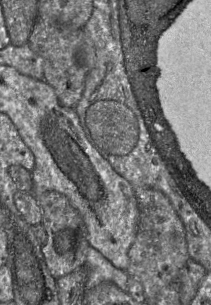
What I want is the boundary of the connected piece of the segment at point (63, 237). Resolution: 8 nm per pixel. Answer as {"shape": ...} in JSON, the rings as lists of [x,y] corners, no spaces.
{"shape":[[[47,191],[41,194],[32,194],[42,211],[41,224],[47,238],[41,250],[49,273],[58,279],[84,267],[86,250],[90,245],[87,240],[86,227],[79,212],[64,195],[58,192]]]}

